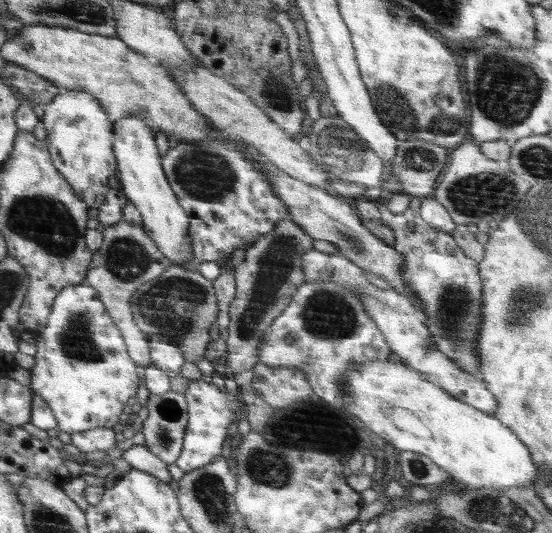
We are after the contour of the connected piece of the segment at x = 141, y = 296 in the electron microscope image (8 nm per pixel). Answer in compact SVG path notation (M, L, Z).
M169 266L167 271L154 281L139 287L130 299L134 322L149 338L161 336L175 343L185 353L187 364L180 374L189 380L203 377L194 361L204 357L209 345L209 328L215 323L219 308L212 281L208 281L199 271L189 271L183 266Z

